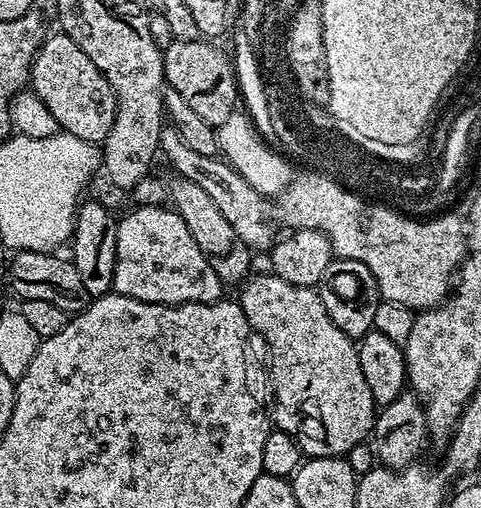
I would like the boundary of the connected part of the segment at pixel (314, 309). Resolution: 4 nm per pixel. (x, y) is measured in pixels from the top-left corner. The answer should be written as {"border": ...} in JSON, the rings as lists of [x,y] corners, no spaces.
{"border":[[[272,272],[264,273],[254,273],[248,279],[250,282],[242,288],[239,301],[249,321],[250,331],[256,337],[258,334],[269,349],[273,398],[277,401],[272,414],[276,429],[287,432],[306,459],[349,456],[365,437],[370,437],[375,421],[375,403],[363,378],[358,347],[354,339],[335,328],[331,316],[327,316],[327,308],[323,308],[320,293],[314,287],[287,284],[287,280]]]}

